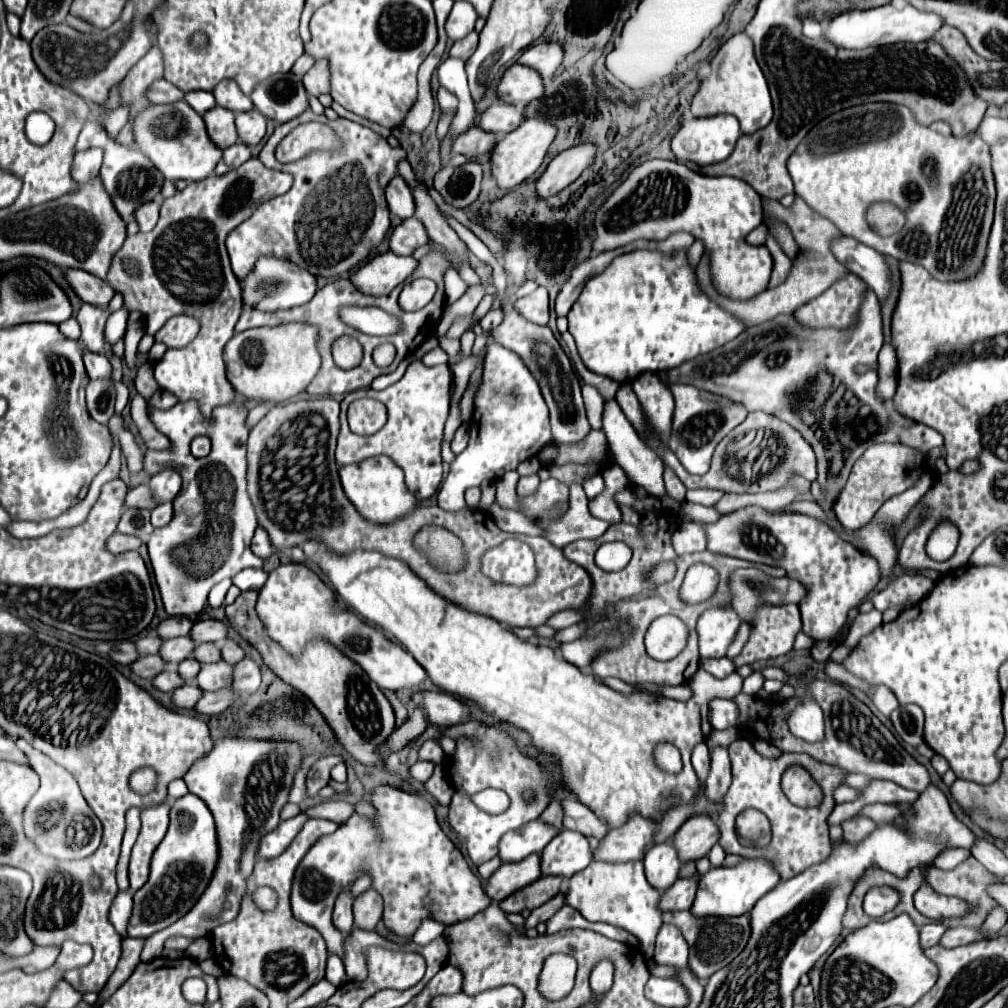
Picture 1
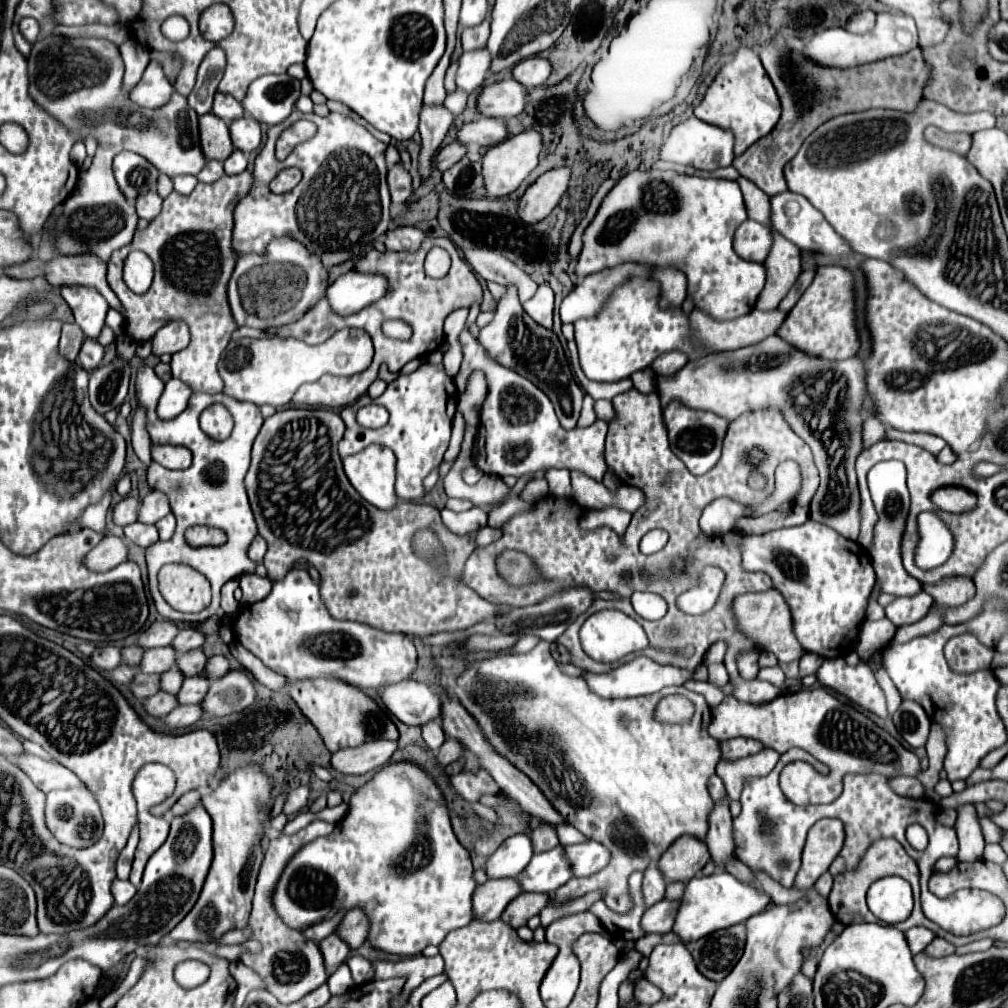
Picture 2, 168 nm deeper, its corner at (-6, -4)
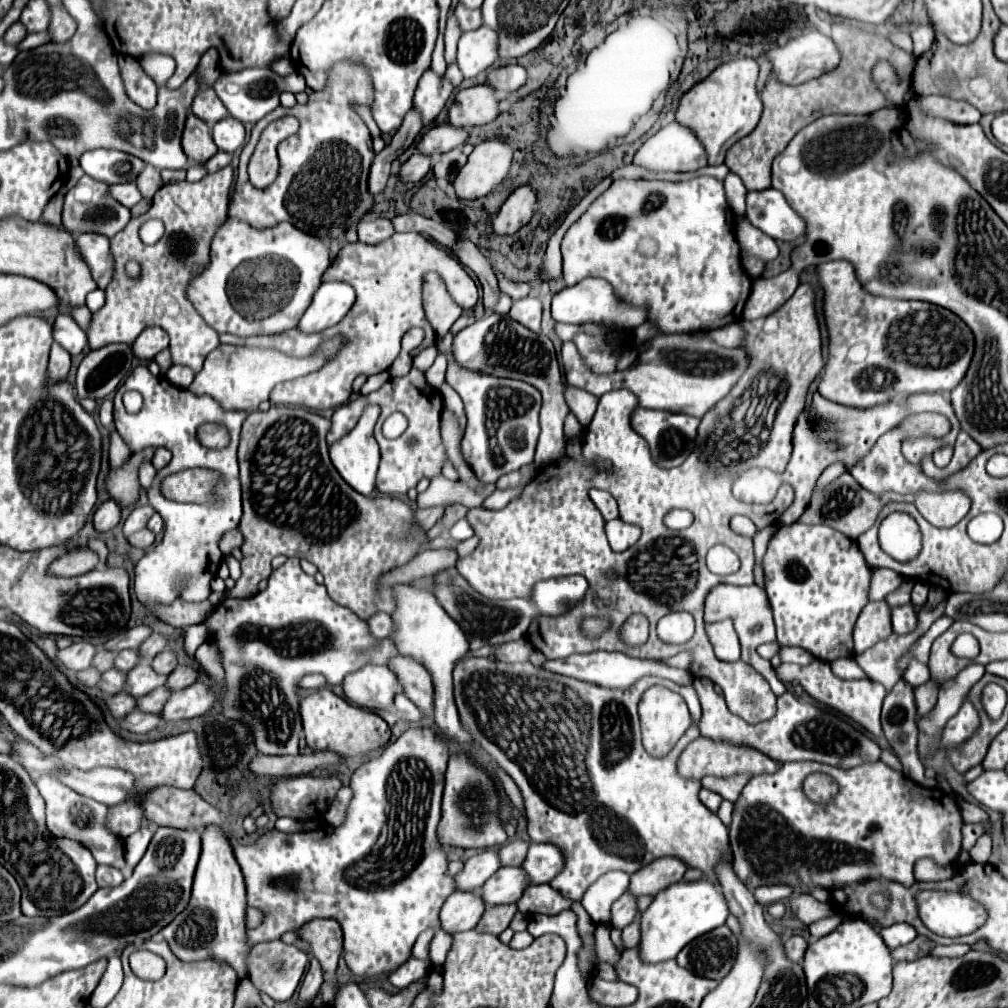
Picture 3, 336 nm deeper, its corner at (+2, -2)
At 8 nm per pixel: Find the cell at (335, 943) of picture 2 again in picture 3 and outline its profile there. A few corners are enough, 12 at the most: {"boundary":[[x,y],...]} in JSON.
{"boundary":[[312,956],[300,986],[300,1002],[312,1004],[322,982],[322,966]]}

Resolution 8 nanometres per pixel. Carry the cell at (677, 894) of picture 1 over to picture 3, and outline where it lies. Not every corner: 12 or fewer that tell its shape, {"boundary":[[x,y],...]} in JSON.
{"boundary":[[634,920],[622,930],[626,948],[640,944],[640,922]]}

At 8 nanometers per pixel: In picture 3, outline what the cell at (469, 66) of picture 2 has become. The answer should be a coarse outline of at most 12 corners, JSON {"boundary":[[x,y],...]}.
{"boundary":[[488,26],[462,34],[458,68],[478,76],[498,60],[498,34]]}

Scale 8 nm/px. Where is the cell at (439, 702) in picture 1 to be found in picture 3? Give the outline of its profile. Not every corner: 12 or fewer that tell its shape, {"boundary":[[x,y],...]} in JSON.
{"boundary":[[388,666],[346,676],[350,702],[390,708],[404,686]]}

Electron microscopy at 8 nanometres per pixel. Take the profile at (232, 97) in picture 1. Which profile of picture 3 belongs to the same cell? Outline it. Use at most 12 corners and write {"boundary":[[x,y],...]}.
{"boundary":[[214,88],[196,94],[192,108],[198,118],[214,126],[228,116]]}

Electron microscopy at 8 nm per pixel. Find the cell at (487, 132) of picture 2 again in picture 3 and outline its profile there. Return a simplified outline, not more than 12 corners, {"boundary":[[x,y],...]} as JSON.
{"boundary":[[440,124],[420,142],[420,154],[444,154],[464,144],[466,128]]}

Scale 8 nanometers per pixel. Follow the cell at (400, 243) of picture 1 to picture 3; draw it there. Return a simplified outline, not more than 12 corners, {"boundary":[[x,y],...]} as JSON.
{"boundary":[[386,218],[362,220],[358,240],[378,244],[394,234],[394,226]]}

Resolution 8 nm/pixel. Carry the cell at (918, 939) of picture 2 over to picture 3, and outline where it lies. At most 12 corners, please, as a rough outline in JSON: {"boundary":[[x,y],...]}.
{"boundary":[[910,924],[880,930],[888,948],[912,942],[918,934]]}

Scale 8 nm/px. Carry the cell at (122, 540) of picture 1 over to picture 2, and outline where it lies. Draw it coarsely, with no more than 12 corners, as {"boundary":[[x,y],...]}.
{"boundary":[[104,536],[86,558],[92,572],[108,572],[128,558],[126,542]]}

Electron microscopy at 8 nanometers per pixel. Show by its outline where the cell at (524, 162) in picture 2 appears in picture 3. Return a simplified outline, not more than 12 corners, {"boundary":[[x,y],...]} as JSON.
{"boundary":[[480,142],[454,180],[456,196],[476,200],[508,176],[514,152]]}

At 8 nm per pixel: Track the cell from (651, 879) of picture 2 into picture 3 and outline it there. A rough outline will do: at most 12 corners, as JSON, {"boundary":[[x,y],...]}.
{"boundary":[[624,892],[612,906],[612,926],[624,928],[638,916],[636,896]]}

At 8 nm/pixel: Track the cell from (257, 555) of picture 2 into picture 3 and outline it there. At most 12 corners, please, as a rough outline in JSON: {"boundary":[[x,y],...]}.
{"boundary":[[238,530],[224,534],[220,548],[232,554],[242,548],[242,534]]}

